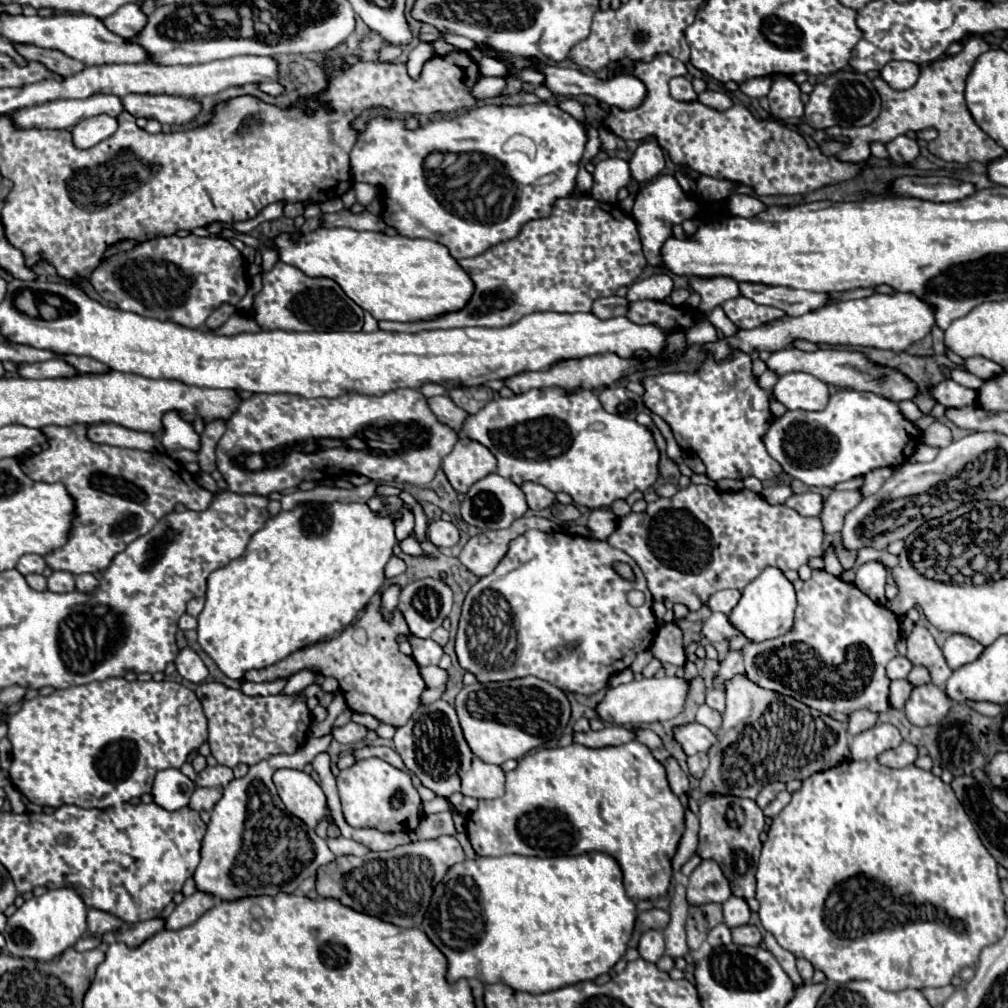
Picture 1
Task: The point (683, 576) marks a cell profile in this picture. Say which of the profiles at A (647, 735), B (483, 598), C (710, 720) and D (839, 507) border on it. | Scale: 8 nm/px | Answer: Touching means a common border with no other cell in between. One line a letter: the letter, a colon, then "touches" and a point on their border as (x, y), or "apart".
A: apart
B: touches (637, 566)
C: apart
D: touches (822, 524)

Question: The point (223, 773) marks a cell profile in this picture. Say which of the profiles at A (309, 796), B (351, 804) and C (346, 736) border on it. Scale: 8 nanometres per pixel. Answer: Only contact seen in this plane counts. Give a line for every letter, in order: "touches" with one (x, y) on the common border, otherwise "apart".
A: apart
B: apart
C: apart

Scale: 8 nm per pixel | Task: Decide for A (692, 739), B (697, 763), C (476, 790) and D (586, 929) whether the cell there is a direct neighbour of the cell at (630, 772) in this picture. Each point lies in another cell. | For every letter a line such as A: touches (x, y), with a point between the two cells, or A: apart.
A: apart
B: apart
C: touches (501, 795)
D: touches (570, 855)

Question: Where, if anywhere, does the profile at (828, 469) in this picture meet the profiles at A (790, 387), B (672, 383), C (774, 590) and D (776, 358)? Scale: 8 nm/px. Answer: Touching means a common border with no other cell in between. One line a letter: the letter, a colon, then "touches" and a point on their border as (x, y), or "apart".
A: touches (813, 410)
B: touches (767, 451)
C: apart
D: touches (870, 391)

